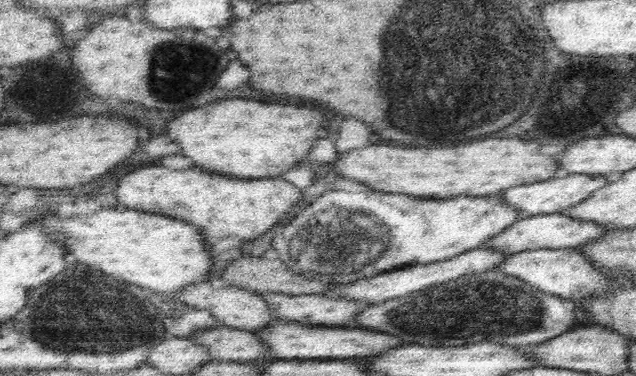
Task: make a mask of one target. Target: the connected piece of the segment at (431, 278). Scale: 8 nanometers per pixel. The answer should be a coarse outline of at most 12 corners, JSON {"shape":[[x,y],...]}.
{"shape":[[480,247],[442,262],[411,264],[328,292],[370,304],[500,267]]}

